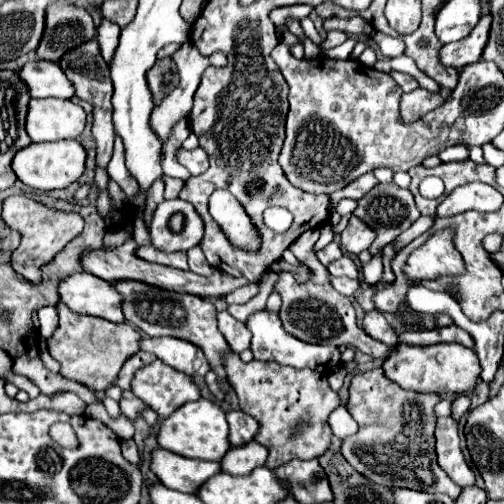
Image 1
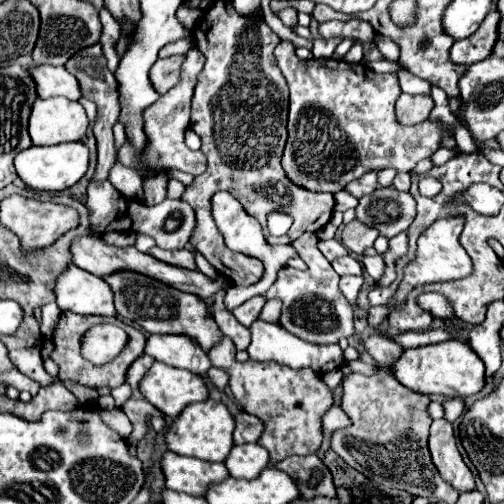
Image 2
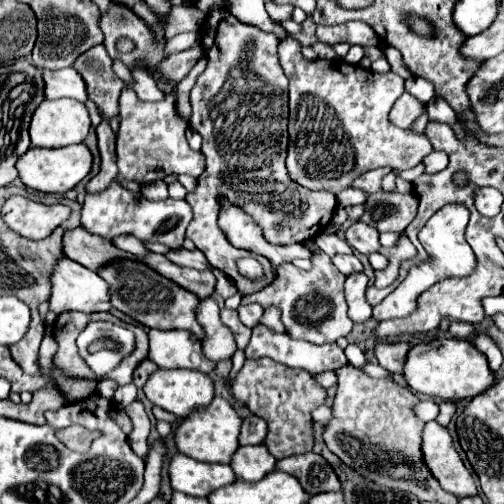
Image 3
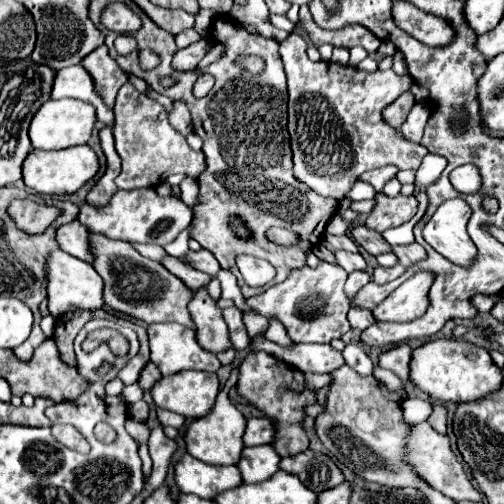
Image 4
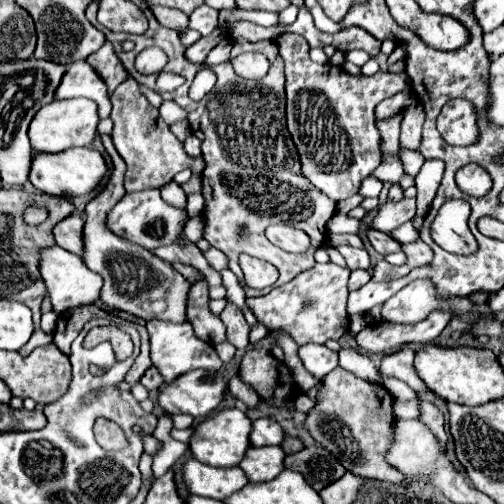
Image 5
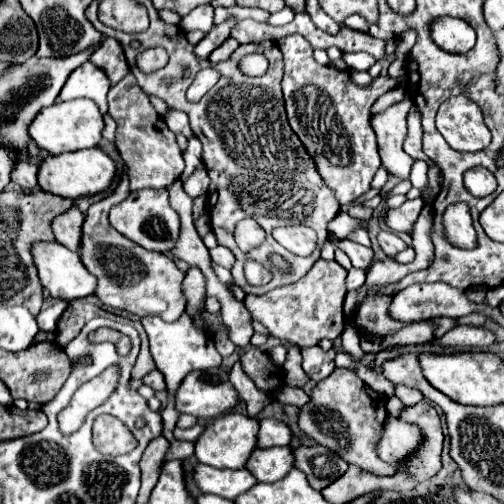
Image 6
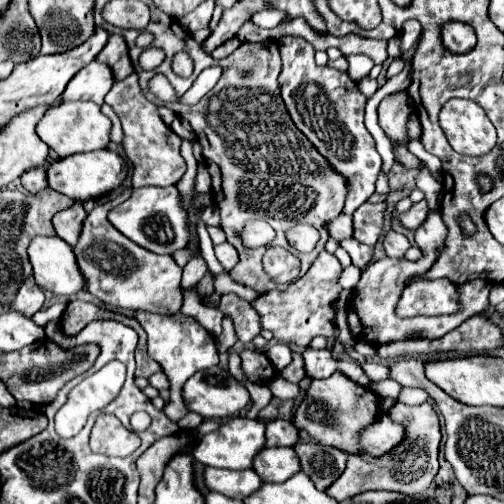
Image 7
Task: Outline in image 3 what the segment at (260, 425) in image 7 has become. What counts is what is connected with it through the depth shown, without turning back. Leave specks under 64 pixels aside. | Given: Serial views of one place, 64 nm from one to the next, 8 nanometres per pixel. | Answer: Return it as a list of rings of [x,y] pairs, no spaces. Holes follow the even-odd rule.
[[[237,350],[234,355],[232,356],[232,369],[229,375],[230,379],[227,383],[228,385],[232,385],[233,379],[235,379],[237,373],[239,370],[242,368],[244,365],[244,362],[246,361],[246,356],[244,354],[244,351],[242,350]],[[216,396],[208,408],[194,412],[180,422],[180,426],[176,428],[176,446],[182,454],[192,456],[194,460],[230,464],[234,452],[238,450],[240,426],[242,426],[242,418],[236,414],[232,404]]]

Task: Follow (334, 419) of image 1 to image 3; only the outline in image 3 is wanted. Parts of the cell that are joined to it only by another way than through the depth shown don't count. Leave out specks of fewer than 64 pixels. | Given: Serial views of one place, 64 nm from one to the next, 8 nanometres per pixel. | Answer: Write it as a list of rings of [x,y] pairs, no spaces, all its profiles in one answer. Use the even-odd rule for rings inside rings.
[[[330,406],[316,408],[316,412],[312,414],[312,418],[314,418],[314,434],[318,434],[318,430],[332,418],[332,408]]]

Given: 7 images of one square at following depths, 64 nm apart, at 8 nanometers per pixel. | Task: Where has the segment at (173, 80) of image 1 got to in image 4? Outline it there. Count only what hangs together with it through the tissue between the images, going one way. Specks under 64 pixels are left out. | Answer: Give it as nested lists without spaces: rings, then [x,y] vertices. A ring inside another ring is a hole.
[[[202,38],[198,42],[190,44],[188,48],[178,50],[176,56],[174,56],[174,62],[172,62],[174,68],[178,68],[178,70],[192,70],[192,68],[196,68],[198,62],[204,58],[204,54],[210,50],[210,46],[212,46],[212,40]]]

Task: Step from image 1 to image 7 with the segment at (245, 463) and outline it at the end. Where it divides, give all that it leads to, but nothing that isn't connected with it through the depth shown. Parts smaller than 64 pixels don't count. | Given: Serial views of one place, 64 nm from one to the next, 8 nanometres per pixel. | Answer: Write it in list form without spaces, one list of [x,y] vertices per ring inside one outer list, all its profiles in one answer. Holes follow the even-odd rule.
[[[264,448],[254,460],[254,470],[262,482],[286,482],[300,472],[300,460],[294,448]]]

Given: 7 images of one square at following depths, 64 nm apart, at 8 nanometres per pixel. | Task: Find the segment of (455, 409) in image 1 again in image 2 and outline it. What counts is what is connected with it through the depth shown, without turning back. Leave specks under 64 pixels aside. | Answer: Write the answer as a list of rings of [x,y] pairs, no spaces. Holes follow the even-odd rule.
[[[458,398],[456,400],[446,400],[442,406],[444,406],[444,420],[448,420],[448,422],[454,422],[464,410],[464,402],[458,400]]]

